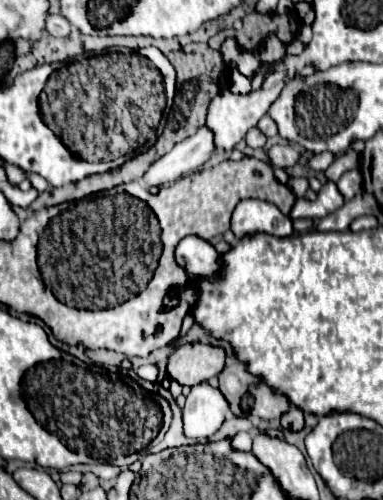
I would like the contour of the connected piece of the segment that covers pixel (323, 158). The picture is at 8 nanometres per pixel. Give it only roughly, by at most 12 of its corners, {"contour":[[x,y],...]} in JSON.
{"contour":[[319,153],[311,159],[311,169],[325,171],[335,161],[333,153]]}

